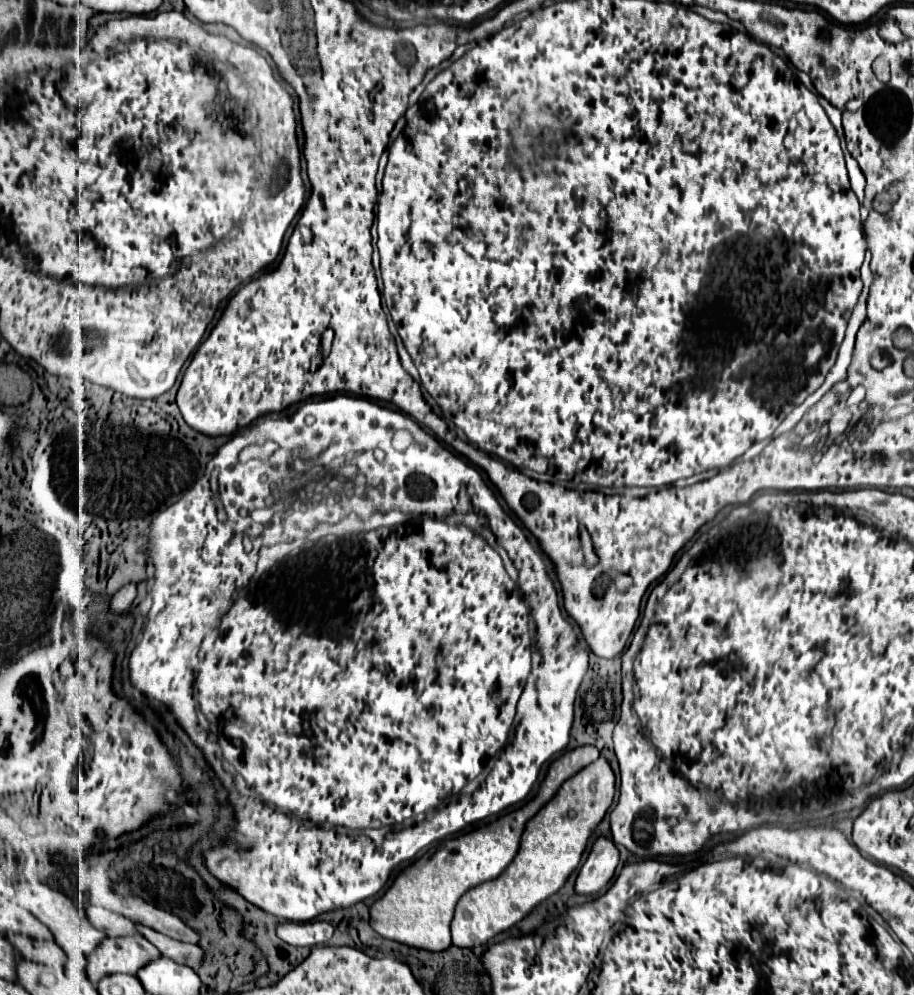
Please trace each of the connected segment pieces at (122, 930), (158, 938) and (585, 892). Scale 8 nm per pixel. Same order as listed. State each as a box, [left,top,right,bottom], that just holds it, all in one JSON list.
[[86,906,136,936],[136,922,198,966],[576,838,618,896]]

